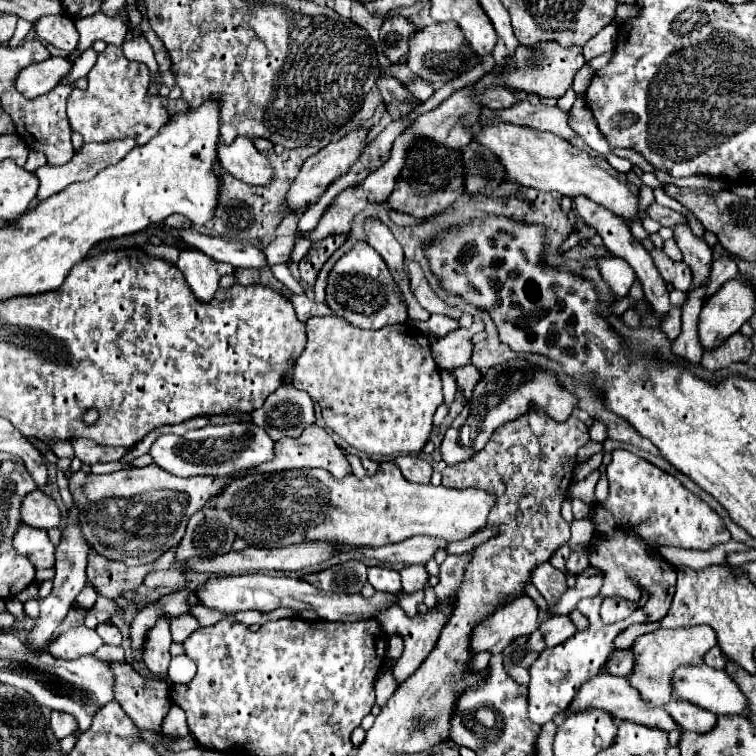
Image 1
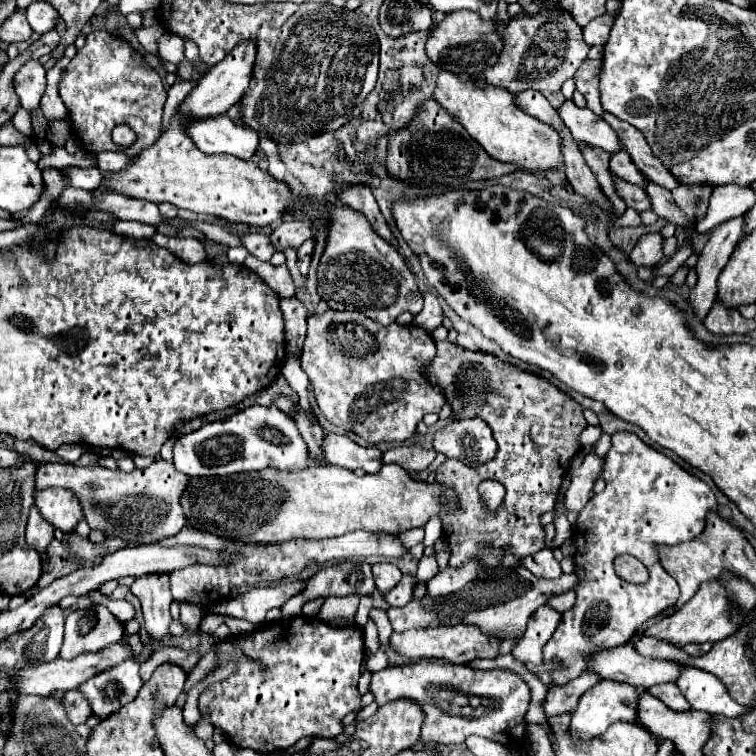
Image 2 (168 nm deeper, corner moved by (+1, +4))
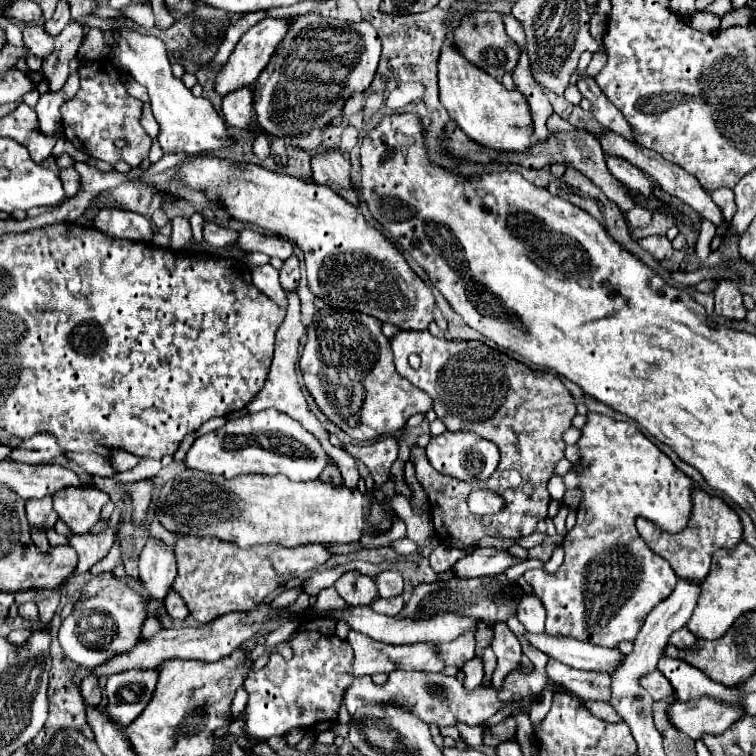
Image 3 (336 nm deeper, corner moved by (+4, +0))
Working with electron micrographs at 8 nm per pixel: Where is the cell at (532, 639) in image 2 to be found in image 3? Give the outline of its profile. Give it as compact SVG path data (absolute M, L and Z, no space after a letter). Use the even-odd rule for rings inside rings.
M525 594L517 604L517 618L529 632L545 630L545 608L541 600L533 594Z

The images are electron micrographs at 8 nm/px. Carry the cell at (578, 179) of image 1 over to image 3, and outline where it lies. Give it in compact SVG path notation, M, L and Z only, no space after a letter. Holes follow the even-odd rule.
M455 44L443 46L439 54L439 98L451 120L455 120L471 140L505 152L525 152L531 146L533 126L525 96L521 92L503 88L503 84L493 76L475 64L469 64Z

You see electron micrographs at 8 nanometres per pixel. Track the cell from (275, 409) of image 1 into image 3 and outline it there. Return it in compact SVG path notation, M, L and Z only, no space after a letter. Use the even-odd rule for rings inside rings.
M325 468L323 470L323 474L321 474L321 478L319 478L321 482L327 482L327 484L333 484L333 486L343 486L343 478L341 478L341 472L339 470L335 470L335 468Z

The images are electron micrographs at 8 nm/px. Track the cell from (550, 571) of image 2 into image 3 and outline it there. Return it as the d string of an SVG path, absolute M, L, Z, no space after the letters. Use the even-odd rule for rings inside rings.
M547 536L547 540L545 542L541 542L539 546L535 546L535 548L531 548L531 550L527 550L529 552L529 558L541 558L541 560L549 560L551 558L551 554L553 554L553 550L555 550L555 540L553 538L549 538Z

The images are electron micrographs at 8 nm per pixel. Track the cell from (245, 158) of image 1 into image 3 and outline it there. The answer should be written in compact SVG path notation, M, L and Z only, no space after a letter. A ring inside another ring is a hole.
M115 28L113 30L113 46L109 50L109 58L117 70L129 72L139 84L145 84L151 98L151 108L155 114L155 120L159 122L159 146L163 154L197 154L201 150L217 150L217 148L229 148L233 142L227 140L227 124L223 118L215 112L211 102L207 98L195 98L185 84L173 76L169 52L161 38L139 34L135 30L127 28Z

